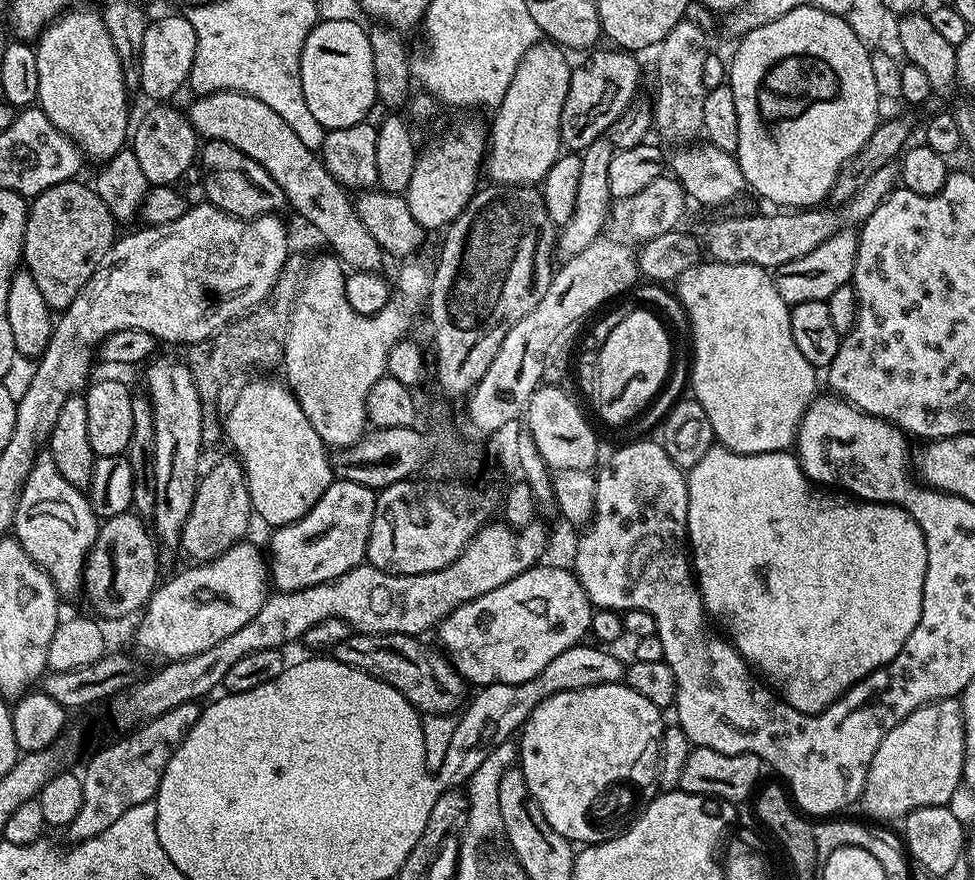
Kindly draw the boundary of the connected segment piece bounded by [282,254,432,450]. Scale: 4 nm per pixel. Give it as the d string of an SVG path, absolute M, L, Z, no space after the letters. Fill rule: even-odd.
M335 255L320 256L307 265L300 282L300 290L296 293L296 302L292 305L292 317L288 323L288 333L284 339L284 358L282 361L283 375L286 383L302 406L306 418L310 418L310 426L322 438L329 449L339 450L356 444L363 438L369 427L366 414L366 396L378 378L388 371L388 355L393 346L409 335L408 323L412 320L412 308L423 309L428 299L428 289L432 287L429 269L424 269L416 262L408 262L404 273L400 276L400 296L393 295L388 301L386 317L363 316L346 302L345 265Z

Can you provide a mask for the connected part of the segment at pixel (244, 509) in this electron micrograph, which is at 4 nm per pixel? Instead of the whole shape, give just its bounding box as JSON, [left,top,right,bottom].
[179,459,254,562]

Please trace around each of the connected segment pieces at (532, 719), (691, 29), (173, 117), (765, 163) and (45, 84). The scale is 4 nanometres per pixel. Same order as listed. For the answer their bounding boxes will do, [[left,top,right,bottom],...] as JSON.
[[518,683,666,842],[652,18,706,146],[130,106,198,185],[726,6,882,210],[35,8,130,162]]

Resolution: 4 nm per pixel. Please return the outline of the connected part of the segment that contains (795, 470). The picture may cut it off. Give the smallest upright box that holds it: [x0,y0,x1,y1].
[686,447,928,716]

